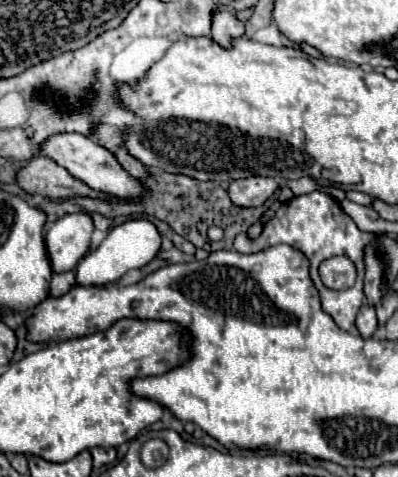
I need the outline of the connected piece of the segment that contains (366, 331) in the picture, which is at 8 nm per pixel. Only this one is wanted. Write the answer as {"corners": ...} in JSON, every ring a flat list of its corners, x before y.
{"corners":[[364,303,358,311,358,317,356,317,356,327,360,331,362,337,372,337,374,331,378,329,378,323,376,323,376,309,368,303]]}

